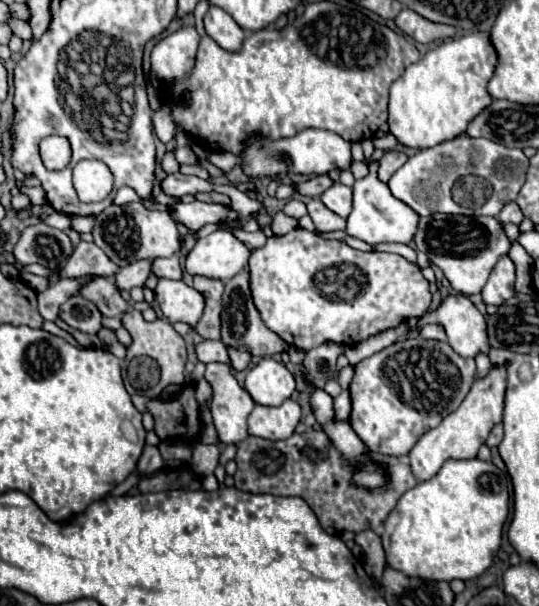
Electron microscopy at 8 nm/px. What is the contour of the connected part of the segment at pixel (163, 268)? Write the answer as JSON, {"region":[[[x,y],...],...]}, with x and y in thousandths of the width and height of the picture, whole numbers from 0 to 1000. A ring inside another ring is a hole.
{"region":[[[338,389],[336,408],[321,424],[310,424],[310,427],[288,427],[288,431],[284,431],[284,450],[288,450],[291,457],[306,457],[306,460],[336,460],[336,437],[332,427],[341,403],[343,396]]]}

